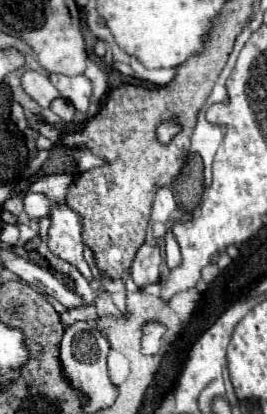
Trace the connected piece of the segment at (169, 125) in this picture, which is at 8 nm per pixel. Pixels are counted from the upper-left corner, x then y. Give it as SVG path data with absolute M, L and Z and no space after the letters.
M167 121L167 123L159 125L159 141L163 141L163 143L171 141L171 137L173 137L177 131L179 131L179 125L173 123L173 121Z

